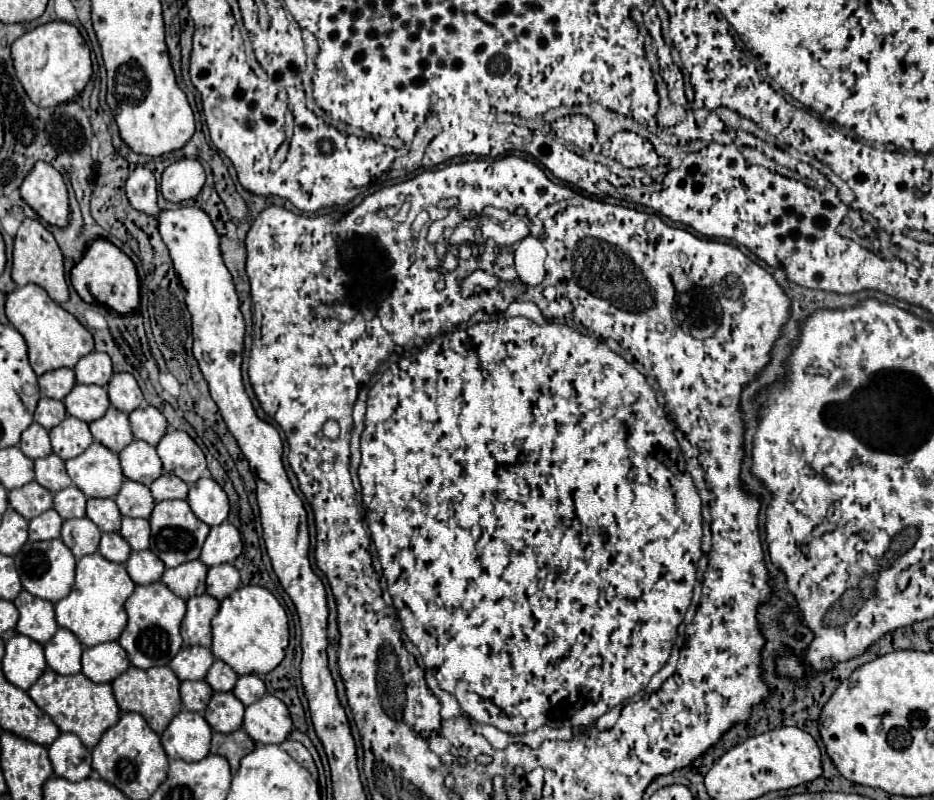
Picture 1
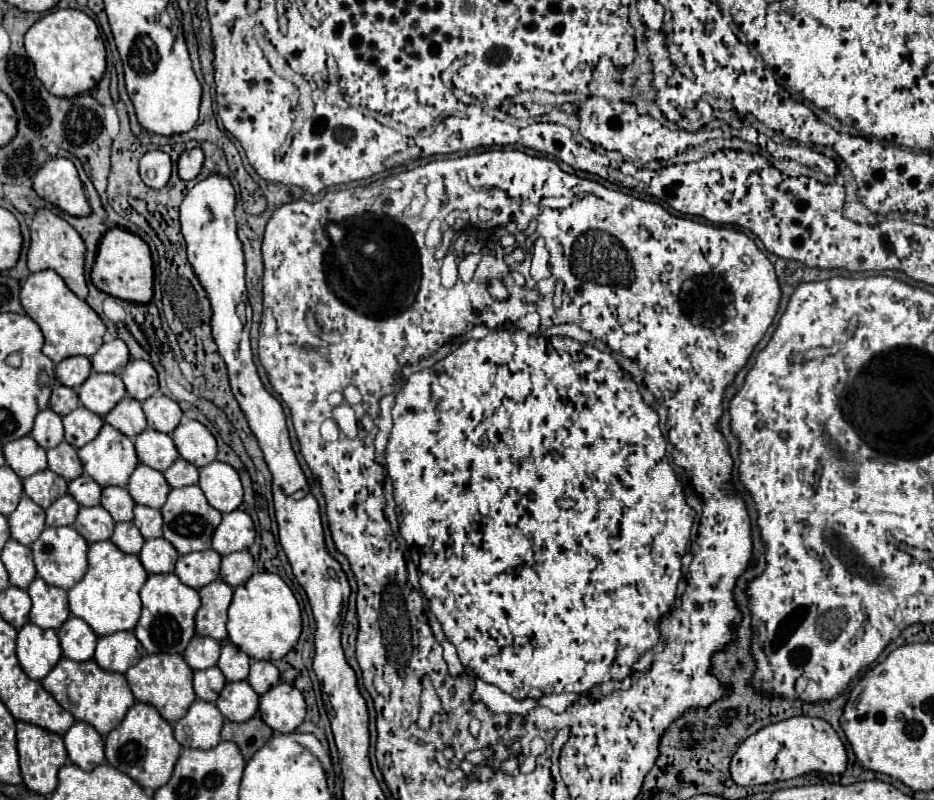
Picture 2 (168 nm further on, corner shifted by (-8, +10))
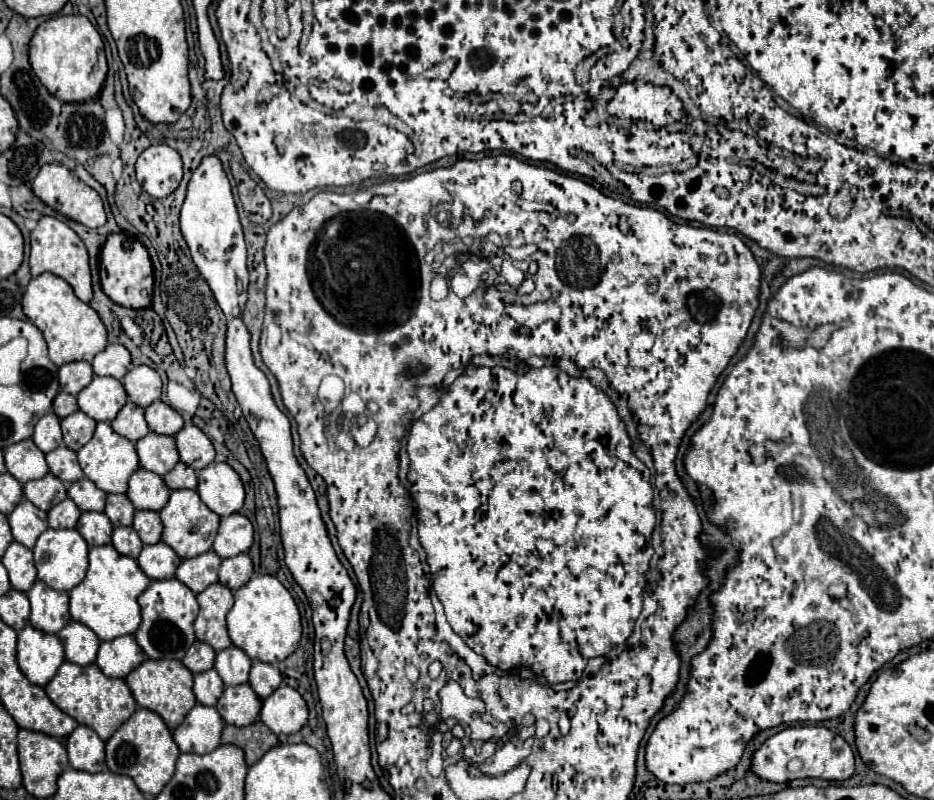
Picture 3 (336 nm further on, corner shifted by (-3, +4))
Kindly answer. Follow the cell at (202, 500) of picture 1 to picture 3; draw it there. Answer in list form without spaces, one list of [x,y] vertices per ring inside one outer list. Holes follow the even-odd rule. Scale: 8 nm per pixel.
[[[210,463],[198,471],[198,495],[202,495],[206,507],[226,517],[244,505],[246,491],[240,475],[228,463]]]

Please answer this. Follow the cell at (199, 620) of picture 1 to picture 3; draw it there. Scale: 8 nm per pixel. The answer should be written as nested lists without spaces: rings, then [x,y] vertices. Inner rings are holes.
[[[214,583],[206,587],[202,593],[198,593],[198,605],[200,613],[194,623],[198,641],[208,643],[214,651],[230,647],[232,641],[226,629],[226,613],[234,605],[232,591],[222,583]]]

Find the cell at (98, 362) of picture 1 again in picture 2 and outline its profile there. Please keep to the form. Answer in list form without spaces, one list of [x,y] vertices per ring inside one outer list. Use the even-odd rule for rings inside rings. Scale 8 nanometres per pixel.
[[[121,339],[107,341],[99,347],[99,351],[91,357],[93,371],[97,373],[119,373],[129,361],[129,349]]]

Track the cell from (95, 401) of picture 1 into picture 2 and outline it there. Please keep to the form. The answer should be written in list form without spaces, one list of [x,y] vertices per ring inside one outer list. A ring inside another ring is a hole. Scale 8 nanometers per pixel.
[[[93,371],[77,389],[77,395],[81,405],[103,417],[125,397],[125,385],[119,375]]]

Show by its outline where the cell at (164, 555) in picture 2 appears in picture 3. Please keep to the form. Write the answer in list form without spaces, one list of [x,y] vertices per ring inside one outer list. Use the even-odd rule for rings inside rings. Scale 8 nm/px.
[[[160,541],[156,545],[144,545],[138,557],[138,565],[150,579],[170,579],[180,565],[180,557],[170,545]]]

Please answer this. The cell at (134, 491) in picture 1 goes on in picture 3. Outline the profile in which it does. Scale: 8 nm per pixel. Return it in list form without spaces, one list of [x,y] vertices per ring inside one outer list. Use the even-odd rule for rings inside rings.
[[[140,467],[130,477],[126,495],[134,503],[136,509],[160,511],[170,499],[170,489],[166,487],[166,483],[164,483],[164,479],[160,475]]]

